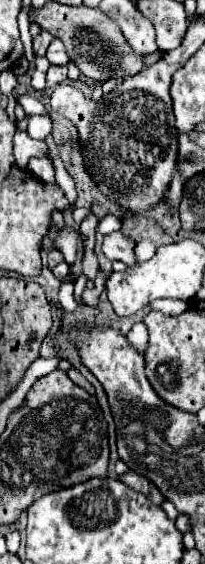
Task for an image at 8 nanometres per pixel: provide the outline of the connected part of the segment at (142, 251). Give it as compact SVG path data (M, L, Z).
M140 240L135 248L135 257L137 263L149 260L156 252L157 247L149 240Z

